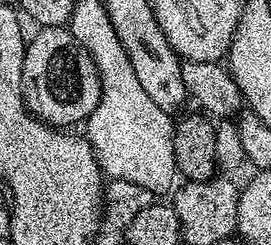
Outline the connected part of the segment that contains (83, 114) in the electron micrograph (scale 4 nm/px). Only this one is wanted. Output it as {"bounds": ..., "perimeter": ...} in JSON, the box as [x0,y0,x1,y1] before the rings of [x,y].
{"bounds":[21,27,101,129],"perimeter":[[[46,27],[28,40],[21,69],[21,97],[34,119],[40,119],[58,129],[72,128],[72,123],[84,124],[101,96],[101,78],[90,55],[82,54],[77,64],[77,40],[65,27]]]}

